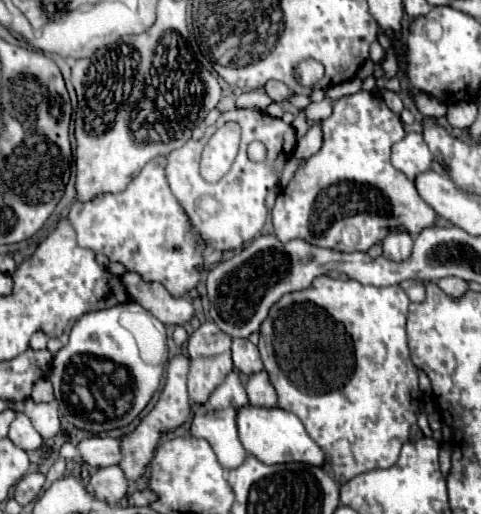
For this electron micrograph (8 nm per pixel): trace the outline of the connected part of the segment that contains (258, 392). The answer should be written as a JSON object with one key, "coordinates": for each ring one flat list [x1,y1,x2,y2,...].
{"coordinates":[[262,370,262,372,256,372,250,376,248,384,246,384,246,392,248,392,248,400,252,406,276,406,278,402,278,396,276,396,276,390,268,378,268,372]]}

